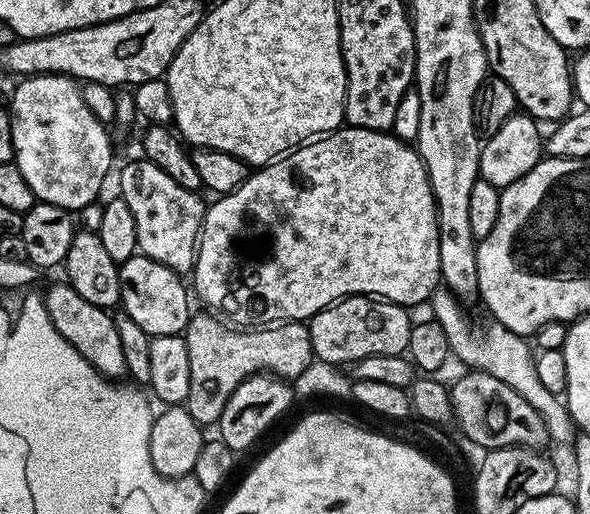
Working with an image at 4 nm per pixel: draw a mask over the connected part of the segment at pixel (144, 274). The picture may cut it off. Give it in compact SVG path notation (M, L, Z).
M137 255L137 256L131 257L130 259L126 259L125 261L119 262L119 267L120 267L120 305L122 306L123 312L128 313L130 319L134 319L134 322L138 323L138 326L142 327L142 331L148 333L148 336L150 336L150 338L161 337L162 335L180 335L180 334L183 334L184 330L188 328L188 322L190 320L190 312L188 313L188 293L189 293L189 290L186 288L186 285L185 285L186 290L184 290L184 285L182 282L180 282L180 281L183 281L181 274L178 274L174 270L172 270L170 267L166 267L162 263L158 263L154 259L150 259L149 257L145 257L143 255Z

